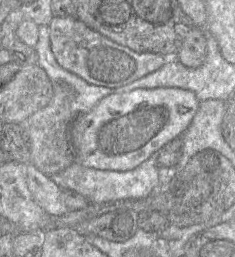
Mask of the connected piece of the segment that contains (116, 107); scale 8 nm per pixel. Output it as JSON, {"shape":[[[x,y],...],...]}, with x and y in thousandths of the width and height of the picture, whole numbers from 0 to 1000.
{"shape":[[[591,342],[460,370],[387,432],[332,444],[302,486],[319,630],[417,661],[562,661],[706,556],[774,529],[843,416],[826,358],[770,342]]]}

